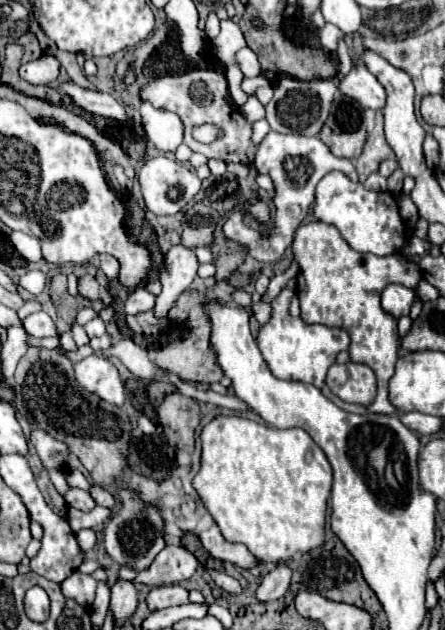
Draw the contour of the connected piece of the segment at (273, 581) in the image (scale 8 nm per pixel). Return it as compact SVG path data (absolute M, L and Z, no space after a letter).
M279 564L277 568L273 568L273 570L263 578L263 582L259 584L255 596L257 596L259 602L279 600L279 598L285 596L287 588L289 588L289 582L291 582L291 570L289 570L289 566Z

